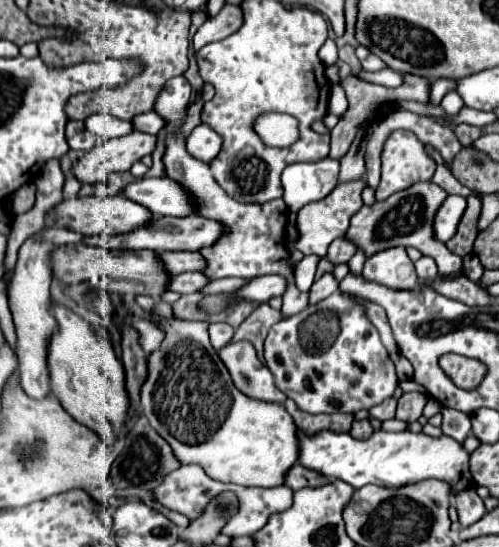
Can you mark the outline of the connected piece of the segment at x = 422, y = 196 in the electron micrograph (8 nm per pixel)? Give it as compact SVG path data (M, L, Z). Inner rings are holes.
M433 181L415 183L403 191L397 191L395 195L387 197L385 201L375 201L373 205L363 205L353 215L347 237L353 239L353 243L357 247L365 249L367 255L373 255L381 249L397 247L397 245L415 247L423 255L429 255L435 259L436 265L439 267L439 277L451 275L463 267L463 257L451 253L447 249L447 245L435 237L435 229L433 229L433 219L437 215L437 209L445 201L445 197L447 197L447 191L441 189Z

